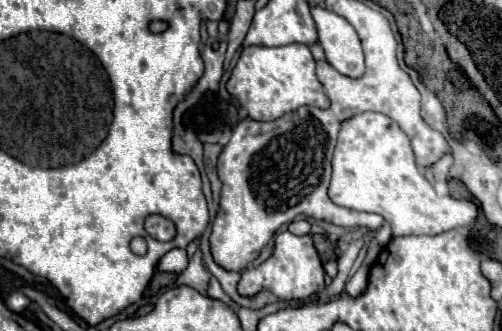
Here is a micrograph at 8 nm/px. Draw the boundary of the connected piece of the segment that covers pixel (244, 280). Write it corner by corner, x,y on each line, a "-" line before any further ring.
246,268
242,272
240,284
238,284
238,294
240,296
256,296
260,292
260,286
264,286
264,282
260,282
260,270

